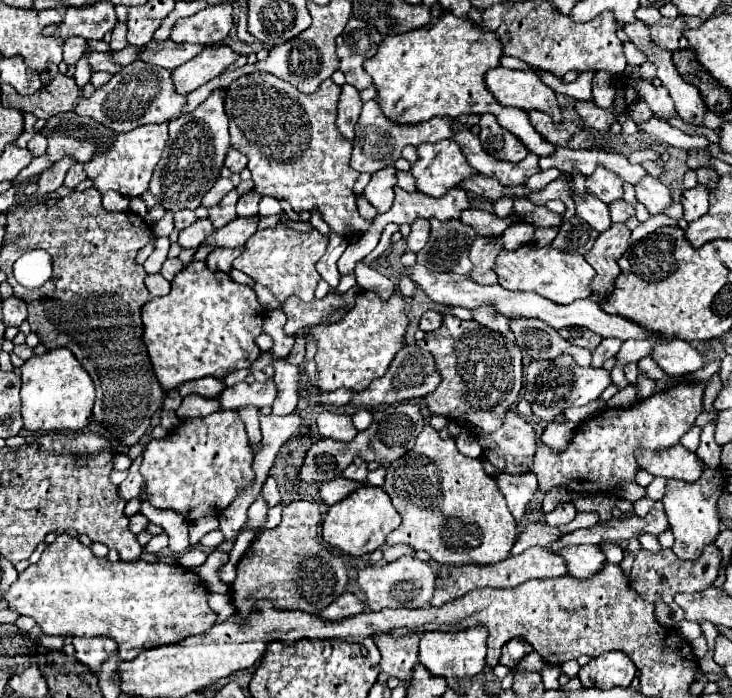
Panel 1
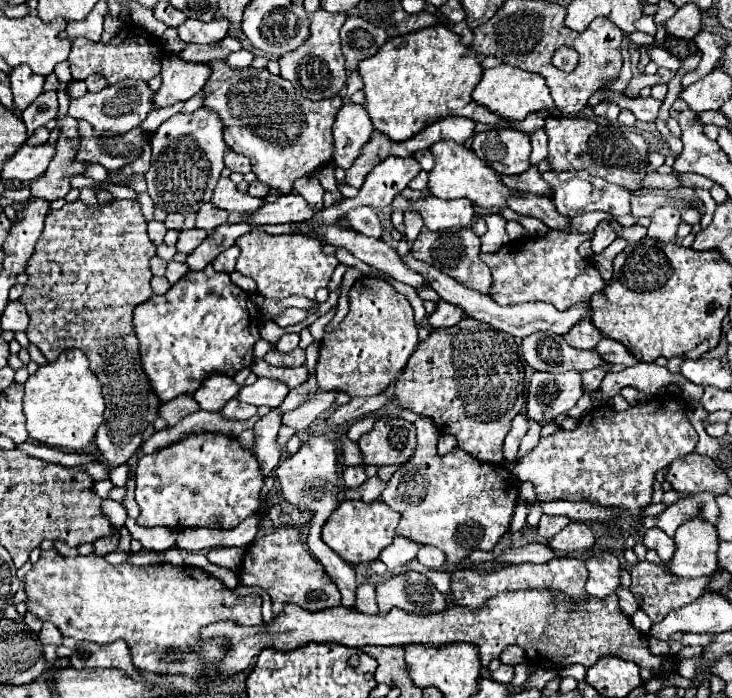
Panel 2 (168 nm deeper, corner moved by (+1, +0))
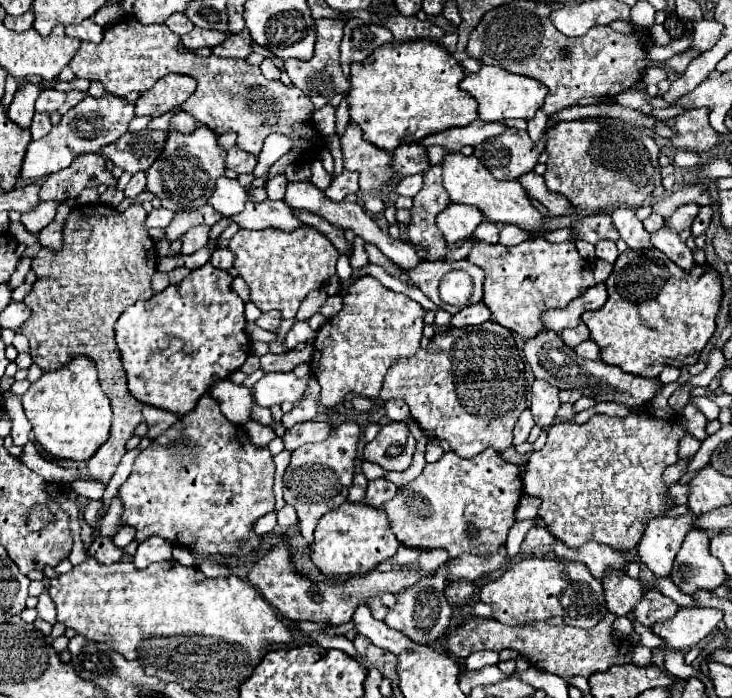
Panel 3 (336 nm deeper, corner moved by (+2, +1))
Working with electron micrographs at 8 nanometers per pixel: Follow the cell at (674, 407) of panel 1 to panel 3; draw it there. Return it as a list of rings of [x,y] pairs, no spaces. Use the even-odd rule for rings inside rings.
[[[630,413],[624,419],[594,415],[582,425],[556,423],[548,429],[546,445],[530,457],[528,471],[522,475],[524,491],[542,501],[538,517],[564,545],[580,547],[596,541],[616,551],[630,551],[640,543],[648,521],[674,507],[662,473],[668,465],[678,463],[678,441],[684,435],[686,431],[676,419],[664,421],[650,413]]]

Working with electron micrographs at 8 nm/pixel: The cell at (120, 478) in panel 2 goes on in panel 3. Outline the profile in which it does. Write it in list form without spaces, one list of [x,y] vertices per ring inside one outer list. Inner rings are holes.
[[[114,497],[112,505],[110,505],[110,509],[108,509],[108,513],[106,513],[106,517],[100,521],[100,531],[98,531],[98,535],[100,535],[100,537],[110,537],[110,535],[114,533],[116,525],[118,525],[118,521],[120,521],[120,515],[122,515],[122,503],[120,503],[118,497]]]

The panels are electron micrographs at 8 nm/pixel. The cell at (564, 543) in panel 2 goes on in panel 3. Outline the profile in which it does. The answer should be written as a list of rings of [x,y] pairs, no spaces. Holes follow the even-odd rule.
[[[594,541],[578,547],[578,549],[570,549],[564,543],[556,543],[554,555],[560,561],[584,563],[596,579],[602,579],[608,567],[618,569],[618,571],[626,571],[626,559],[622,557],[622,553],[610,549],[608,545],[600,545],[600,543],[594,543]]]

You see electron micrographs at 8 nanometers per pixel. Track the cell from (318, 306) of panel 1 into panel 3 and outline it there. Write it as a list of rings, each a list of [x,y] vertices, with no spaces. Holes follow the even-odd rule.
[[[268,311],[268,313],[262,313],[258,319],[256,319],[256,325],[266,329],[266,331],[276,331],[278,325],[280,325],[280,311]]]

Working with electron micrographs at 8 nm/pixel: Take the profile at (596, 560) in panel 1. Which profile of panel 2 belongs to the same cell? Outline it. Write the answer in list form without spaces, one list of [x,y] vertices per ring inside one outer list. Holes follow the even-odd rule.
[[[601,550],[585,560],[585,566],[589,570],[589,578],[585,584],[585,590],[589,596],[605,598],[615,592],[619,586],[619,568],[621,562],[615,558],[613,552]]]

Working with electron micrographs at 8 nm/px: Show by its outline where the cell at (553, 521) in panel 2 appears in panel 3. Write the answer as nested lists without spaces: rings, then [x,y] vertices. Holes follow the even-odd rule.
[[[534,525],[534,527],[528,531],[528,535],[524,537],[524,541],[522,541],[522,545],[520,545],[520,553],[524,555],[524,553],[528,553],[528,551],[534,549],[534,547],[540,547],[540,545],[554,545],[554,543],[556,543],[556,539],[548,533],[546,527]]]

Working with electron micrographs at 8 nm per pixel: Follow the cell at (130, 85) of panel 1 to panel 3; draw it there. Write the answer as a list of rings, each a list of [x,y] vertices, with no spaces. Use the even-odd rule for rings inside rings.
[[[106,93],[100,99],[86,97],[76,107],[72,107],[66,115],[62,115],[62,121],[52,127],[52,131],[28,145],[28,153],[24,157],[22,165],[22,179],[44,179],[60,169],[66,169],[72,165],[76,155],[82,153],[98,153],[104,145],[114,143],[120,135],[126,133],[128,123],[134,119],[134,105],[124,103],[120,97]]]

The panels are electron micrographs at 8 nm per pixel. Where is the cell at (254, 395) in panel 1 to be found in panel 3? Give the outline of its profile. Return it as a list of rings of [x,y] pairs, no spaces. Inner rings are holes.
[[[266,373],[254,387],[254,399],[260,407],[270,407],[270,405],[280,405],[284,401],[296,403],[302,399],[306,393],[310,375],[306,377],[296,377],[294,373]]]

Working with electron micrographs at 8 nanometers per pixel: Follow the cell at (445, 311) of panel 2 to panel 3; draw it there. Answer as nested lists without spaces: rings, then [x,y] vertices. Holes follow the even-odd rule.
[[[476,303],[476,305],[468,305],[460,313],[456,313],[452,317],[452,327],[480,325],[480,323],[486,323],[490,319],[492,319],[492,313],[488,311],[488,307],[484,307],[484,303]]]

